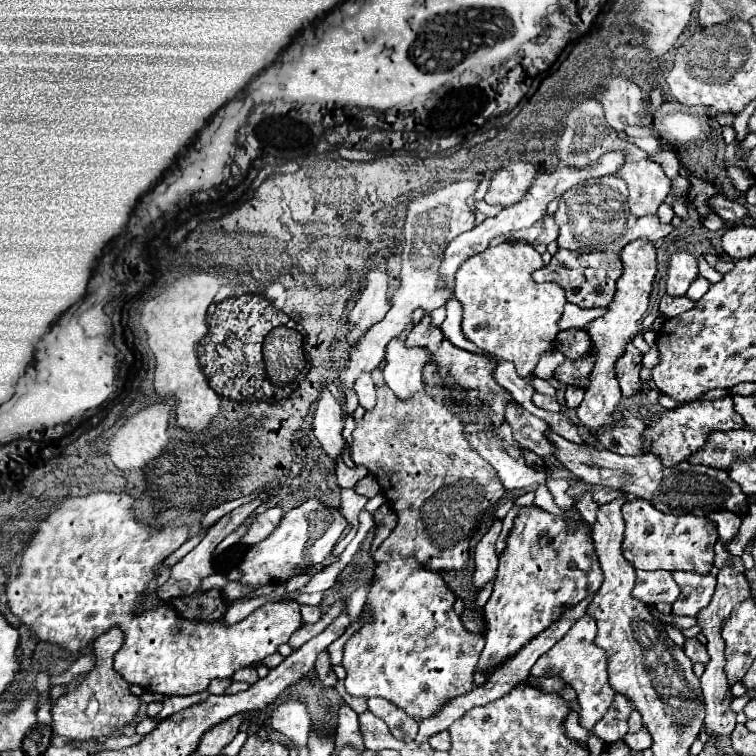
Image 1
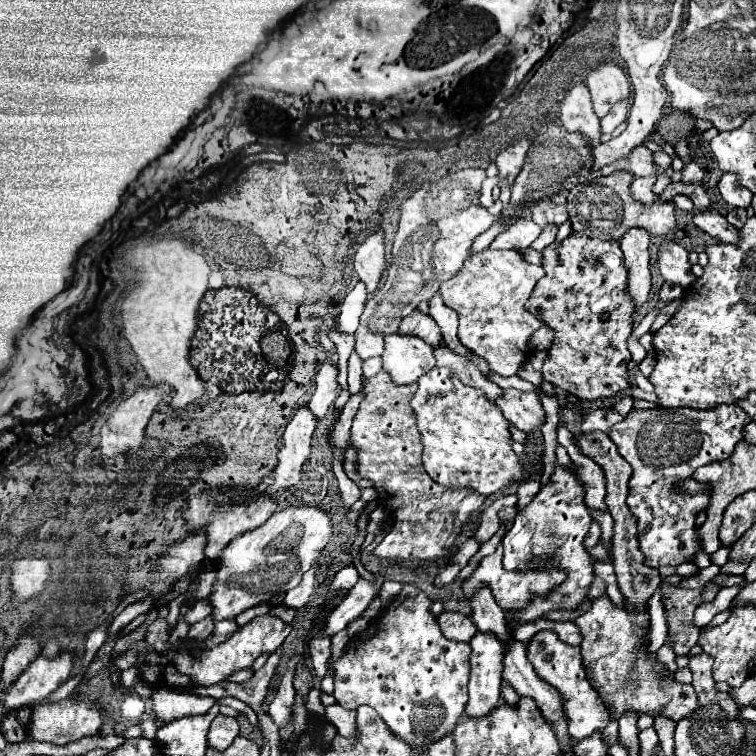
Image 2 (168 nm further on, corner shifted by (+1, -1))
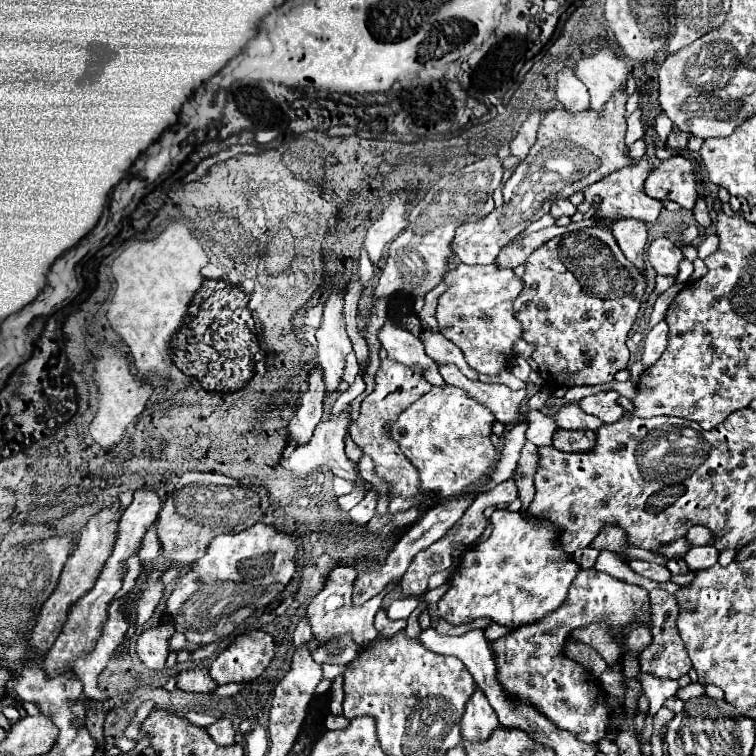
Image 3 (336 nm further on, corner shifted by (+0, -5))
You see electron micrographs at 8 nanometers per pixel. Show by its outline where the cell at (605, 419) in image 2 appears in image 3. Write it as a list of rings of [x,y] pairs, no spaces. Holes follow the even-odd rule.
[[[577,403],[563,405],[559,411],[555,411],[553,419],[555,419],[555,425],[561,427],[561,429],[591,429],[591,431],[597,431],[603,425],[597,417],[583,413]]]

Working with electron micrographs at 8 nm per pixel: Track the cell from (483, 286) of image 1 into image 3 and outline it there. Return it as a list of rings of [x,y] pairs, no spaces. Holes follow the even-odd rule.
[[[457,265],[447,273],[451,285],[441,295],[437,305],[437,323],[445,339],[455,343],[477,373],[497,375],[507,369],[507,357],[513,355],[513,343],[521,337],[521,323],[513,317],[513,299],[523,289],[523,281],[513,277],[511,269],[497,269],[493,265]]]

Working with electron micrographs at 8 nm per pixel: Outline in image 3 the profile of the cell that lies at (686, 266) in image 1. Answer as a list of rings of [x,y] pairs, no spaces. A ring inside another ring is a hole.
[[[655,239],[647,249],[647,259],[659,275],[677,275],[677,265],[683,259],[683,253],[673,241]]]

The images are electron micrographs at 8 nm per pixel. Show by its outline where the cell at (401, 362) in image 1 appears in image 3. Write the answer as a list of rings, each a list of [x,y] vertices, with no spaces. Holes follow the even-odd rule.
[[[385,323],[379,329],[379,343],[391,359],[395,359],[403,365],[419,365],[425,371],[423,377],[431,385],[445,385],[443,377],[437,371],[437,363],[425,355],[423,343],[409,331],[401,329],[395,323]]]

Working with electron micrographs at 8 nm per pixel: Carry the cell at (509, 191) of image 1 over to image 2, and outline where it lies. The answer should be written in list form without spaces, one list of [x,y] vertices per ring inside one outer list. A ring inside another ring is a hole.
[[[530,139],[516,141],[514,145],[506,147],[502,153],[496,157],[496,167],[498,167],[498,177],[502,177],[510,187],[514,185],[514,177],[518,177],[518,171],[522,171],[522,163],[526,159],[530,147]]]

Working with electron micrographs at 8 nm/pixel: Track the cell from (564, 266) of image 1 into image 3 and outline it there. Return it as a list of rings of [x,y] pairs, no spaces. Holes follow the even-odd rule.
[[[595,225],[549,239],[529,255],[525,275],[521,279],[525,287],[513,303],[513,311],[515,319],[521,321],[523,327],[521,337],[535,345],[531,359],[539,365],[539,375],[543,381],[557,387],[599,385],[613,381],[615,373],[627,367],[631,353],[625,341],[639,311],[647,283],[643,273],[625,259],[609,227]]]

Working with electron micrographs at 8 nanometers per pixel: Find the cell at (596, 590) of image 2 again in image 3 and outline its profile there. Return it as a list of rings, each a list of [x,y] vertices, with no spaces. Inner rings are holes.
[[[581,569],[569,589],[563,607],[549,613],[539,623],[509,631],[505,637],[491,643],[491,651],[499,671],[499,685],[503,691],[507,691],[509,699],[531,703],[541,715],[555,723],[555,727],[573,733],[581,742],[596,744],[609,731],[607,695],[583,665],[571,661],[563,653],[571,633],[591,623],[607,623],[611,633],[617,637],[617,643],[621,645],[621,655],[625,655],[627,647],[623,639],[623,627],[631,627],[631,623],[645,623],[651,627],[649,593],[601,571]]]

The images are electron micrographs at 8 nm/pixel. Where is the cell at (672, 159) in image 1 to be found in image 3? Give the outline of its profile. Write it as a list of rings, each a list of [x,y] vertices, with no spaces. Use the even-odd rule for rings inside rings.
[[[623,87],[605,103],[603,115],[595,115],[591,109],[571,113],[563,105],[551,109],[539,125],[537,141],[531,147],[527,159],[517,165],[515,173],[503,187],[505,203],[501,209],[495,209],[491,215],[477,223],[463,223],[457,227],[455,239],[451,243],[455,259],[467,265],[495,263],[501,247],[511,243],[533,221],[545,215],[555,199],[571,197],[575,191],[583,191],[605,175],[635,163],[625,155],[625,103],[627,93]]]

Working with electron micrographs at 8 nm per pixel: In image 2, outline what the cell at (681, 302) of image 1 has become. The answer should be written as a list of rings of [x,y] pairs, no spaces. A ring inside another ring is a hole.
[[[664,283],[664,285],[662,285],[662,289],[660,289],[660,301],[670,303],[672,299],[678,299],[682,293],[684,293],[684,289],[682,289],[680,285],[670,285],[670,283]]]

